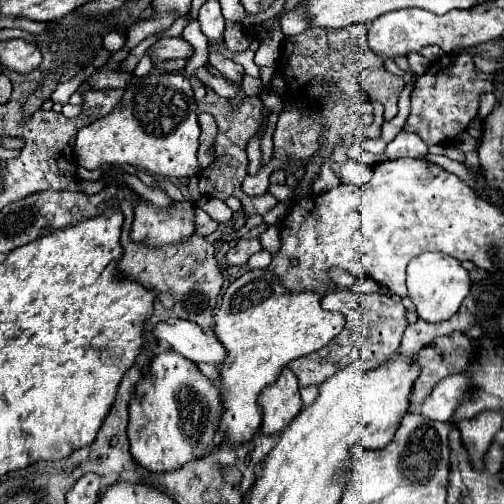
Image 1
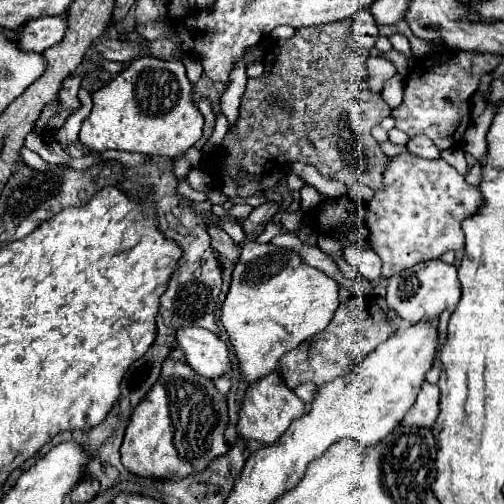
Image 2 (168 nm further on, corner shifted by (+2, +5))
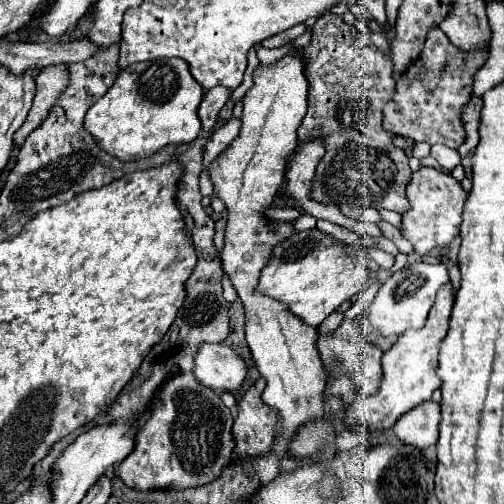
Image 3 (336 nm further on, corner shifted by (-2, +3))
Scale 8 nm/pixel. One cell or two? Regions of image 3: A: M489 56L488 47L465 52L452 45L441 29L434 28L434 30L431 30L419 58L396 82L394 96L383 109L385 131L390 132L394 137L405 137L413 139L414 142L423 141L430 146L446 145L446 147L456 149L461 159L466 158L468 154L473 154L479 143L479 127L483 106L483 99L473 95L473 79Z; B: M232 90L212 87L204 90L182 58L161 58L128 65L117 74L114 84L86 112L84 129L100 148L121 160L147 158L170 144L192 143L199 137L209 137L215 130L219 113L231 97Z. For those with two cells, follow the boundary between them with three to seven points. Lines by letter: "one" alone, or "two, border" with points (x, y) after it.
A: two, border (472, 93), (461, 111), (465, 138), (458, 149)
B: two, border (205, 90), (197, 109), (202, 136)

